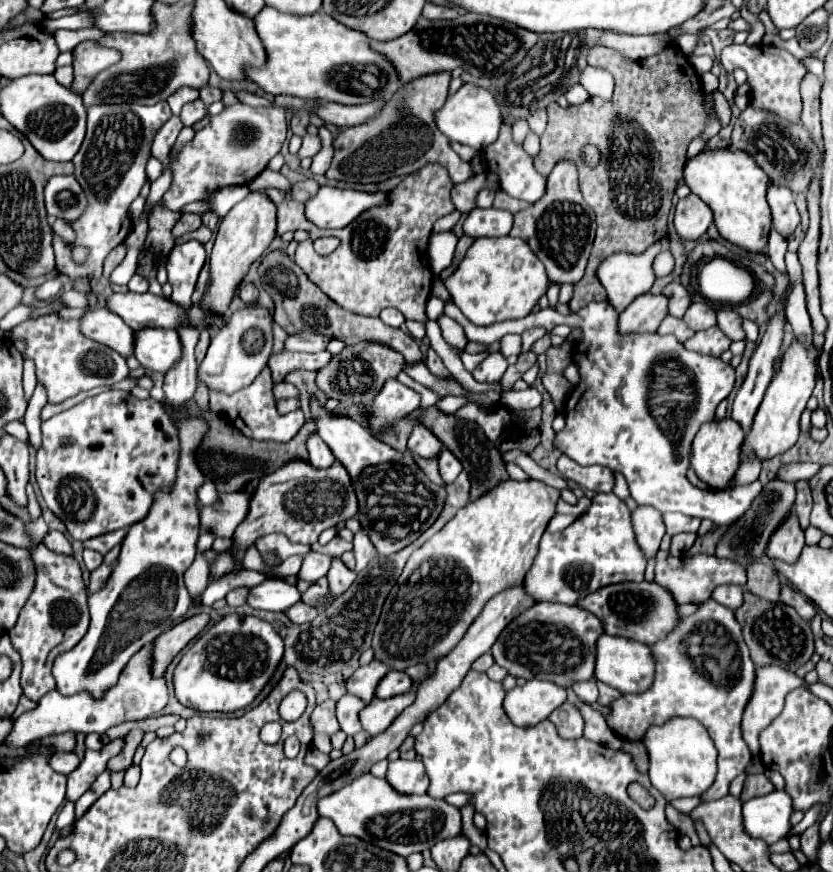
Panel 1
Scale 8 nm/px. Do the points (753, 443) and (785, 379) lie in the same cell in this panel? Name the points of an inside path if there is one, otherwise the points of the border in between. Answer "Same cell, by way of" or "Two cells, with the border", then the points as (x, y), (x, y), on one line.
Same cell, by way of (766, 432)

